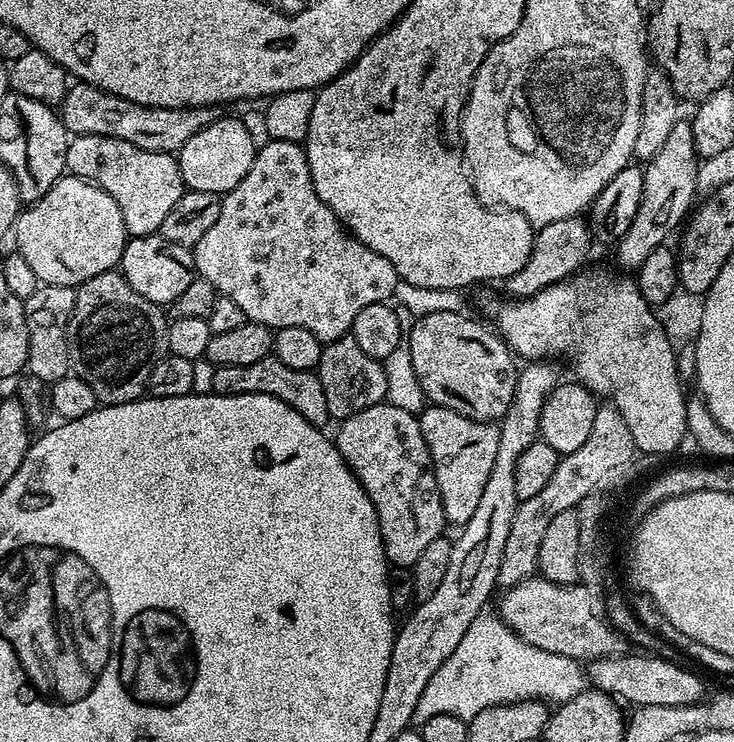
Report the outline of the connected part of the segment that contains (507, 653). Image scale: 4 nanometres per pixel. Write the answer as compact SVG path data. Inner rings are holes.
M484 612L476 616L465 637L458 642L457 649L454 650L453 654L450 654L450 657L446 658L446 662L438 668L437 673L428 681L426 690L422 692L418 706L415 707L413 720L415 725L422 726L434 715L444 713L469 720L494 704L511 704L514 701L539 699L561 704L585 691L586 672L579 661L530 646L524 639L514 634L499 617L493 616L492 618L488 615L489 613Z

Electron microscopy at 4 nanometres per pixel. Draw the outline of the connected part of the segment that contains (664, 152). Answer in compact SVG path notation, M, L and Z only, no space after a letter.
M687 119L676 121L674 130L666 137L662 150L654 154L652 160L643 165L644 182L642 184L642 202L638 206L638 214L630 222L626 234L620 237L616 248L616 260L621 264L621 269L638 270L646 258L656 248L665 243L664 240L672 231L679 229L685 223L686 217L693 211L694 201L698 193L698 166L701 157L696 154L692 125Z

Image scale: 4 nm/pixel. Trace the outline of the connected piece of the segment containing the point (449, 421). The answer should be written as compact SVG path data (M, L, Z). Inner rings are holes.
M428 406L419 413L422 438L430 450L432 469L438 482L438 490L444 507L444 519L449 525L462 526L470 522L482 490L490 478L490 470L498 458L500 429L495 423L471 420L449 408Z

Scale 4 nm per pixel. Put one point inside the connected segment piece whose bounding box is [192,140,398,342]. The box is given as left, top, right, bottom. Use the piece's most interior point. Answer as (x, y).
(277, 250)

